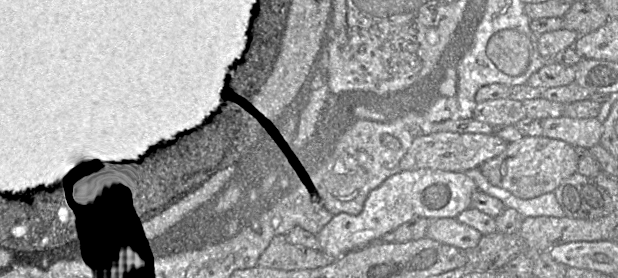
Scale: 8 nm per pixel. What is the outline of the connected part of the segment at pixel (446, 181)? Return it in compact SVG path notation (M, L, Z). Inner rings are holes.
M425 168L400 171L370 192L360 214L334 215L317 234L320 250L337 259L373 242L389 239L397 227L413 218L456 218L471 207L471 196L476 190L474 180L463 172Z

